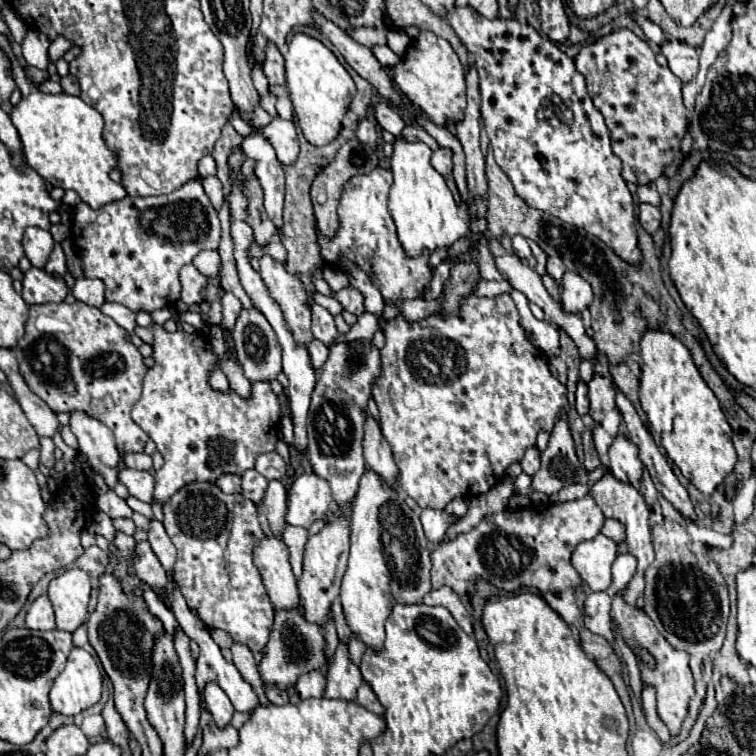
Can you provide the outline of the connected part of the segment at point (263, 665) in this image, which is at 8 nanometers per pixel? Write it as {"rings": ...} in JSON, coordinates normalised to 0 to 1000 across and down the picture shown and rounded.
{"rings":[[[399,804],[389,810],[365,810],[362,831],[349,857],[349,870],[341,878],[347,899],[365,905],[368,910],[381,910],[384,905],[392,905],[397,892],[410,889],[410,886],[423,886],[429,876],[431,876],[431,868],[429,868],[426,833],[402,820]]]}

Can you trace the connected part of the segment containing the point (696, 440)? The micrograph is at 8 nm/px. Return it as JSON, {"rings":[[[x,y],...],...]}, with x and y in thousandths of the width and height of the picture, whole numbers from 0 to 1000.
{"rings":[[[857,434],[847,452],[847,474],[847,534],[862,571],[873,574],[886,608],[926,651],[944,651],[974,614],[968,566],[950,526],[926,497],[910,460],[886,439]]]}

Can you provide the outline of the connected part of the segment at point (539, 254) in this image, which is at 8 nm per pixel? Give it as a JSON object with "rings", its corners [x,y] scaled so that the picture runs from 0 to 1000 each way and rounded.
{"rings":[[[697,316],[697,320],[704,331],[705,339],[710,345],[709,360],[712,360],[712,362],[717,366],[722,362],[724,337],[706,319]]]}

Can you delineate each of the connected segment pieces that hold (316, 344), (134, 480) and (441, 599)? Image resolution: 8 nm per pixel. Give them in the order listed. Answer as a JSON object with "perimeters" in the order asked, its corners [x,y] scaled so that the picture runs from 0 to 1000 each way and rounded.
{"perimeters":[[[[413,450],[413,455],[407,458],[407,466],[410,466],[410,474],[413,474],[415,489],[421,489],[434,476],[434,458],[423,450]]],[[[159,619],[156,622],[156,638],[161,638],[175,656],[180,656],[188,664],[201,664],[204,651],[204,630],[198,624],[175,622],[175,619]]],[[[585,775],[579,780],[569,780],[563,788],[561,788],[561,796],[566,802],[587,802],[595,807],[595,812],[601,815],[601,820],[606,823],[606,828],[616,836],[616,839],[624,839],[624,823],[619,817],[619,810],[616,810],[616,796],[611,794],[611,788],[606,783],[601,783],[598,778],[593,775]]]]}

